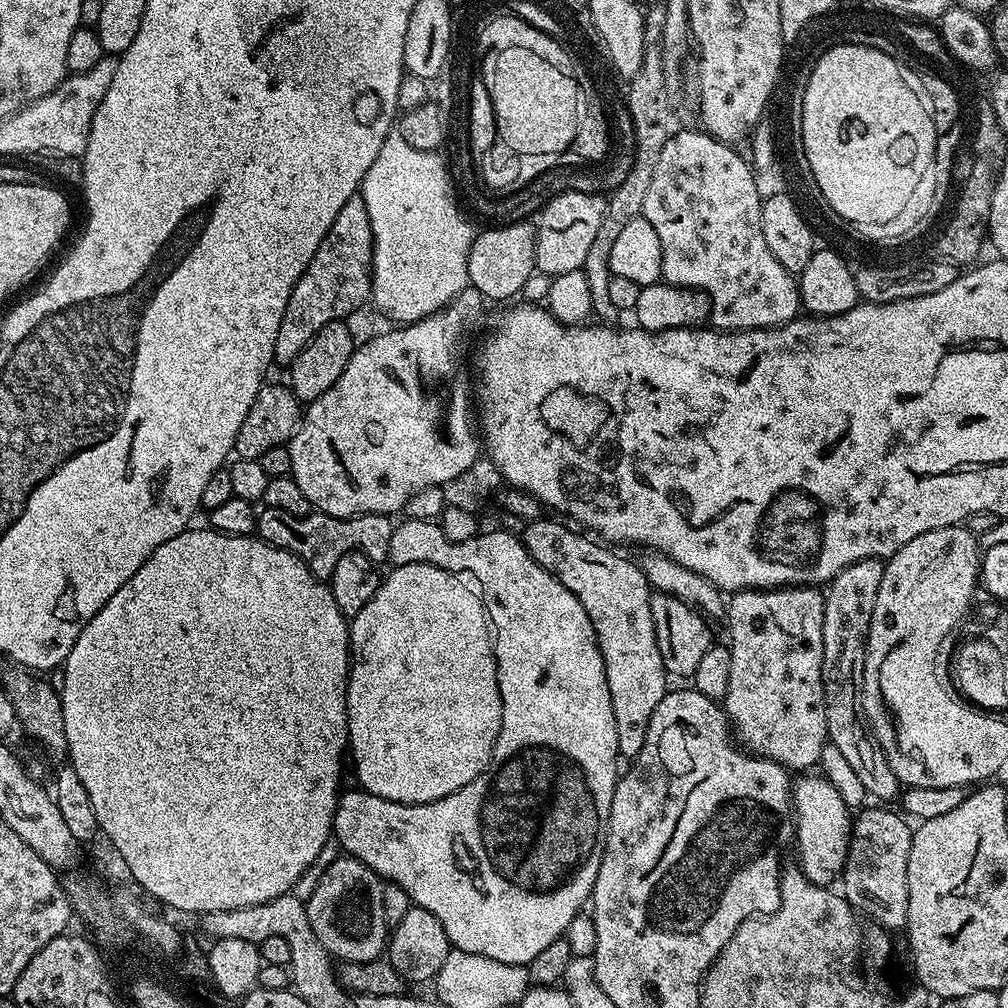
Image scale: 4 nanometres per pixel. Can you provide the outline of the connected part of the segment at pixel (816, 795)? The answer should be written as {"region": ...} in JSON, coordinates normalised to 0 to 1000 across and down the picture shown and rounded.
{"region":[[[798,768],[788,778],[788,813],[790,828],[788,841],[794,844],[792,860],[798,870],[809,877],[824,878],[825,872],[837,863],[841,832],[845,826],[846,807],[835,796],[835,788],[813,768]]]}

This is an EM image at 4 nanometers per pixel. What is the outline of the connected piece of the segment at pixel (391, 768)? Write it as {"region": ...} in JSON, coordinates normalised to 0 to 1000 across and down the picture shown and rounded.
{"region":[[[395,560],[388,564],[386,571],[382,570],[377,576],[375,585],[348,612],[345,624],[345,645],[347,648],[347,662],[345,664],[345,688],[343,700],[345,701],[345,741],[347,758],[353,761],[353,774],[358,783],[375,792],[383,792],[387,796],[396,798],[426,798],[435,792],[442,792],[450,788],[450,784],[458,784],[474,768],[484,763],[488,755],[488,745],[498,720],[498,692],[492,672],[492,648],[490,646],[490,632],[488,621],[484,617],[484,602],[480,600],[480,593],[475,586],[459,570],[443,567],[430,560]]]}

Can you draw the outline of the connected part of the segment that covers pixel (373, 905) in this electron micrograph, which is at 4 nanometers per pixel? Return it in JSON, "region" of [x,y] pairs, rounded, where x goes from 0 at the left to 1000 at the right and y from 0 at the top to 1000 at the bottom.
{"region":[[[338,847],[327,859],[323,859],[323,867],[315,871],[315,879],[312,879],[312,887],[304,895],[306,914],[326,948],[337,954],[367,954],[378,951],[385,939],[387,918],[383,915],[383,903],[379,899],[379,883],[382,874],[367,859],[363,859],[355,851]]]}

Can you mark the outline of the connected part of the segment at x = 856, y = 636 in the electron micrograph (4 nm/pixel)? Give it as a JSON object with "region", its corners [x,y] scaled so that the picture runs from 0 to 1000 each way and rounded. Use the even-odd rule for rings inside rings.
{"region":[[[866,554],[847,558],[839,562],[820,580],[817,587],[817,608],[815,609],[815,681],[819,688],[819,720],[821,733],[831,744],[835,744],[835,752],[843,756],[847,768],[851,768],[851,776],[855,776],[858,787],[862,791],[870,790],[870,795],[885,796],[894,789],[895,779],[883,764],[879,748],[872,736],[863,729],[861,707],[857,705],[857,648],[861,645],[861,626],[863,613],[867,609],[867,597],[871,597],[871,581],[875,581],[877,560]]]}

